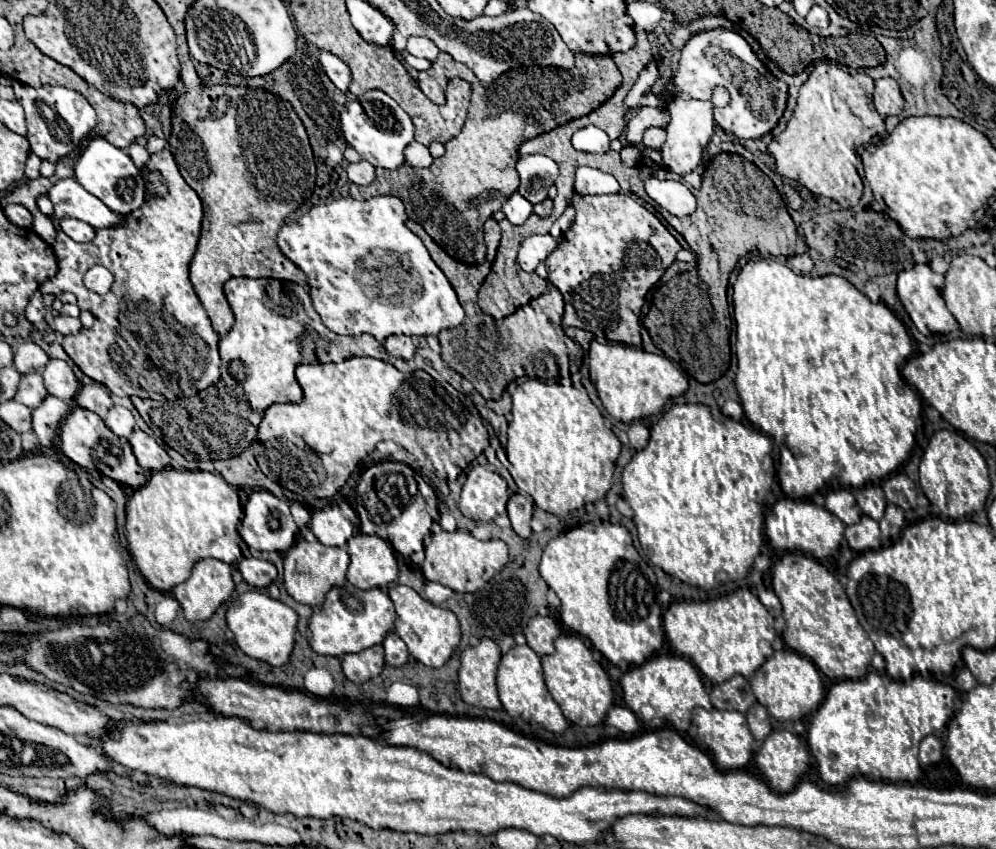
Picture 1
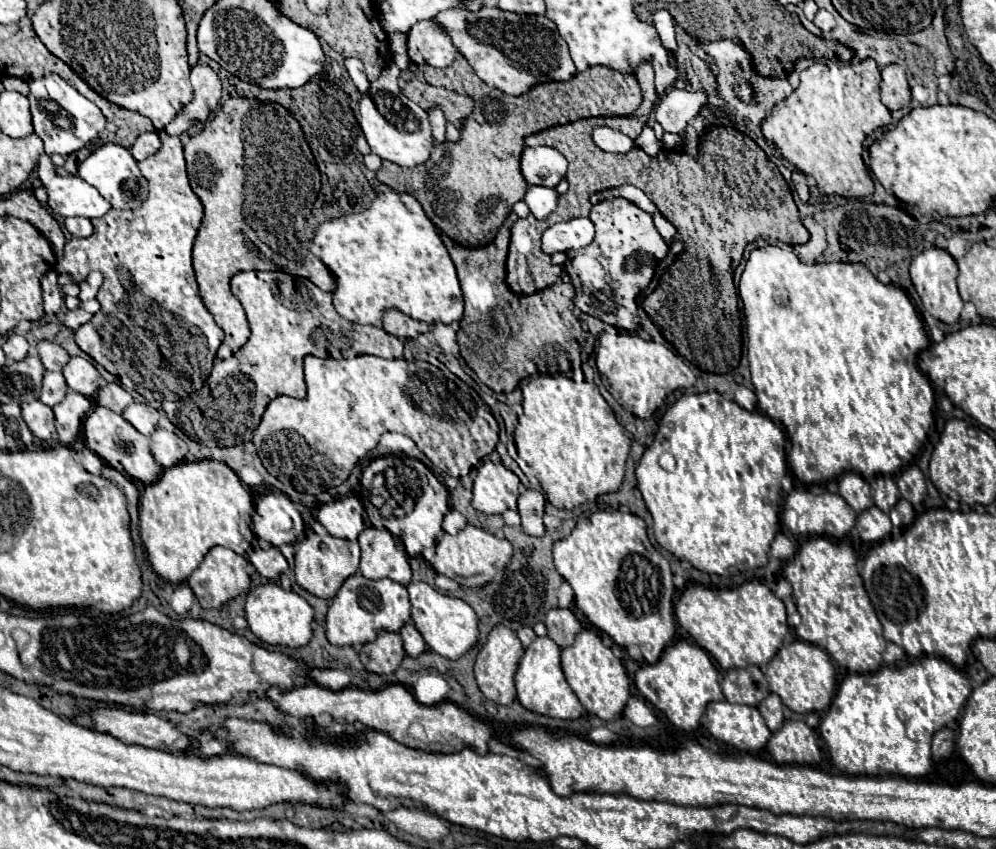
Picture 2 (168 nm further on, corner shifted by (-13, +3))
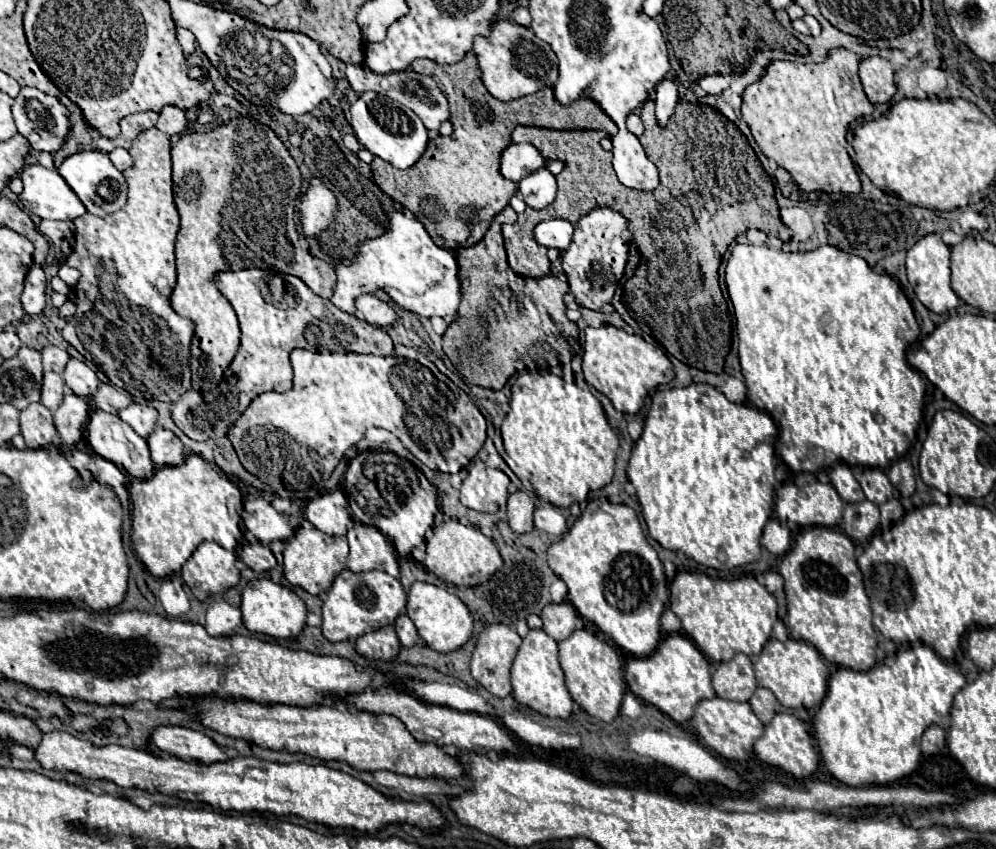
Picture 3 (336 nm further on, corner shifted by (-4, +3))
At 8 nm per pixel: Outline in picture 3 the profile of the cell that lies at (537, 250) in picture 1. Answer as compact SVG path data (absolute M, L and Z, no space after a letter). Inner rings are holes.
M555 218L555 220L539 222L533 230L533 236L535 236L537 244L565 252L573 240L573 232L575 232L575 226L569 220Z

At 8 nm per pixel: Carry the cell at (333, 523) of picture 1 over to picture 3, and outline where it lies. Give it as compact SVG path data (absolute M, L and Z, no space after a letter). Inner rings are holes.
M341 490L324 493L308 501L305 518L329 536L345 536L345 532L354 526L347 497Z

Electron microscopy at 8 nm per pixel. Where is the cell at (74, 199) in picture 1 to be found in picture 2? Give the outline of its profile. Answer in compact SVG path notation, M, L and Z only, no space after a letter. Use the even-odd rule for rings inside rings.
M46 154L38 160L38 178L48 192L48 206L54 216L98 218L110 212L110 204L78 176L58 176Z

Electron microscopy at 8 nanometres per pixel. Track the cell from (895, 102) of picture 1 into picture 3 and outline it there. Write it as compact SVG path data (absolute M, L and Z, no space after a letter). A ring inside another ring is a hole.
M871 56L861 60L859 78L863 82L867 98L873 104L887 104L897 92L897 86L893 80L893 66L889 60L881 56Z

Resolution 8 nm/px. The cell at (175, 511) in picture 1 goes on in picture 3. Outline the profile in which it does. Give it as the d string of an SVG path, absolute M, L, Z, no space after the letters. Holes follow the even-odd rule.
M189 454L181 466L163 466L159 468L151 478L147 480L133 480L131 490L131 504L133 504L133 548L139 556L139 560L147 566L147 570L155 578L169 578L181 572L181 566L189 560L189 556L195 552L195 548L205 542L217 542L225 550L235 550L239 544L238 524L241 516L237 514L237 508L243 507L243 498L236 484L231 482L223 472L219 472L211 462L203 460L197 454Z

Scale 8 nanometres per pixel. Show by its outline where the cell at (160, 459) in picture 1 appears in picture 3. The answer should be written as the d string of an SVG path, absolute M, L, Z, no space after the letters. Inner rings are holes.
M155 428L147 438L151 460L155 466L179 466L185 460L181 440L165 428Z

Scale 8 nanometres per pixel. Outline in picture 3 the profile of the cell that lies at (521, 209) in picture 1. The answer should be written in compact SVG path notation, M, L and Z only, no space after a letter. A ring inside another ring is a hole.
M541 168L519 182L519 192L525 204L535 210L547 208L555 200L555 190L555 176L547 168Z

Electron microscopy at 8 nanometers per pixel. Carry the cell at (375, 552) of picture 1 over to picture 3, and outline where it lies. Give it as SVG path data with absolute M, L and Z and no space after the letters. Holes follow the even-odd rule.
M357 522L347 532L347 540L351 546L347 568L351 572L383 570L383 572L399 578L395 546L375 526L365 526L365 524Z

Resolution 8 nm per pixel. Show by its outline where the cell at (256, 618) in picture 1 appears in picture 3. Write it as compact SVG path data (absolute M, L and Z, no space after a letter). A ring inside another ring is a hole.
M259 578L255 582L249 582L243 588L241 614L243 614L245 628L251 632L267 634L273 638L297 638L305 626L307 608L303 604L303 600L297 594L293 594L289 588L275 584L269 578Z

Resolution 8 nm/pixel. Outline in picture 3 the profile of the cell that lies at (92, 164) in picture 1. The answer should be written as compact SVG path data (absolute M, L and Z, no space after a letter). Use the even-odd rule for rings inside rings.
M79 152L69 158L59 166L59 174L65 178L65 182L71 186L71 190L79 196L79 200L85 204L87 212L97 214L97 216L107 216L117 210L121 210L127 202L127 180L123 174L115 168L107 152Z

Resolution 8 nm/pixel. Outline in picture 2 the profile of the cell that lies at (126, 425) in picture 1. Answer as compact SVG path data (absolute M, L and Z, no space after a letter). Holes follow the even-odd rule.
M138 402L130 404L122 412L122 416L144 436L150 436L156 428L156 422L158 422L158 410L154 410L148 404L138 404Z

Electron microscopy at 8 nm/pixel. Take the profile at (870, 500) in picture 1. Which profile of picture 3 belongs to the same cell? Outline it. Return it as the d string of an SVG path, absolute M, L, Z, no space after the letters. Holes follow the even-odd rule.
M852 466L854 475L858 480L861 489L865 490L865 496L873 502L873 504L883 504L889 498L893 498L893 486L889 484L887 476L883 470L875 470L875 468L863 468L861 466Z

